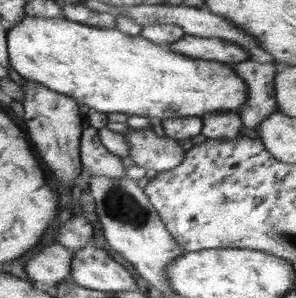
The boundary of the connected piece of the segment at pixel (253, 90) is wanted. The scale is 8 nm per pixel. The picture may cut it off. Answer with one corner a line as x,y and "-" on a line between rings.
249,59
235,65
235,73
243,77
249,91
247,103
238,112
246,128
257,130
263,119
277,110
273,80
277,75
275,64
275,61
259,63

